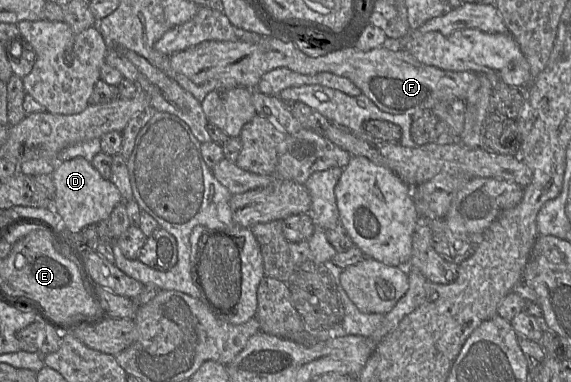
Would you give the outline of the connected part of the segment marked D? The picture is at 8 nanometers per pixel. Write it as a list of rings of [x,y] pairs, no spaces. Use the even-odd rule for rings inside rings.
[[[83,157],[57,162],[51,177],[55,186],[51,206],[60,218],[60,227],[70,232],[78,232],[90,224],[108,220],[115,206],[124,201],[118,188],[104,179]]]

